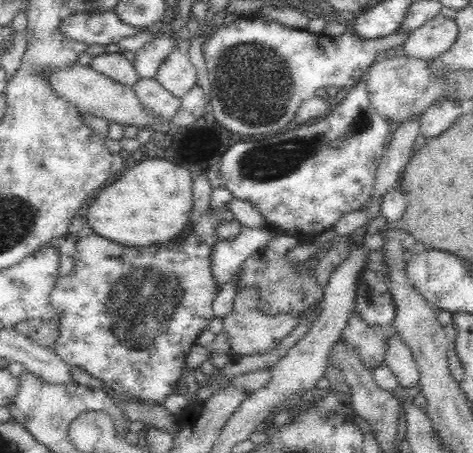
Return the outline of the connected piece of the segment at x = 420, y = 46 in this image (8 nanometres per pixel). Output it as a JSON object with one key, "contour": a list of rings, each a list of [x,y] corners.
{"contour":[[[438,14],[410,32],[398,50],[408,58],[428,61],[444,54],[457,34],[455,19]]]}

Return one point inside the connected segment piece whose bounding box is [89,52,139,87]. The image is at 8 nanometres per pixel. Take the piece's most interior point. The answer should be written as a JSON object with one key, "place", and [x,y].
{"place":[113,65]}

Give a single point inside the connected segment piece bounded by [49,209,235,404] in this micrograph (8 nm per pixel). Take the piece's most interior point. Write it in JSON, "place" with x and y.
{"place":[128,315]}

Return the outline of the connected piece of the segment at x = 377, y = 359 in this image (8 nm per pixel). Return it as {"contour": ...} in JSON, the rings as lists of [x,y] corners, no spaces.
{"contour":[[[352,312],[341,338],[356,349],[357,355],[366,368],[380,366],[385,360],[386,336],[388,330],[378,325],[369,325],[360,319],[358,313]]]}

